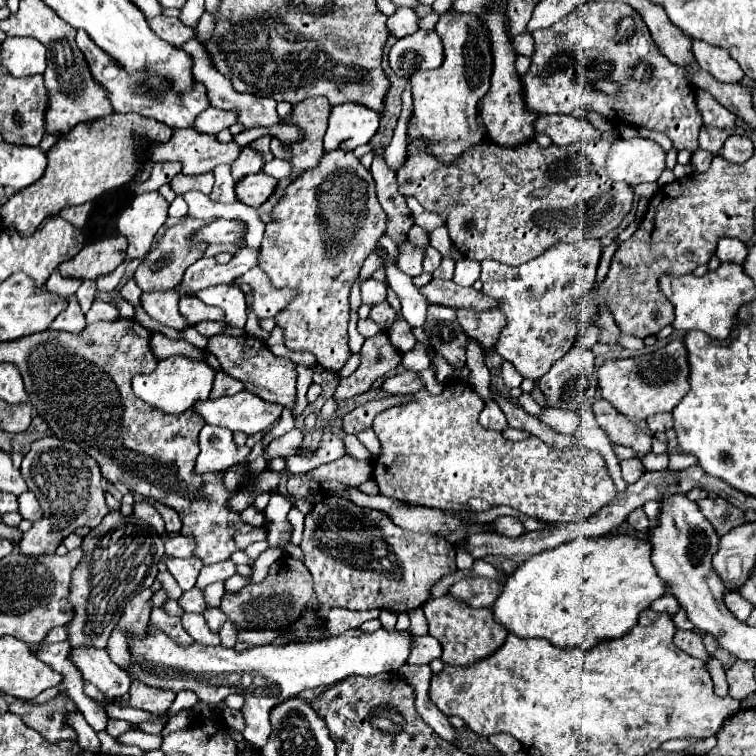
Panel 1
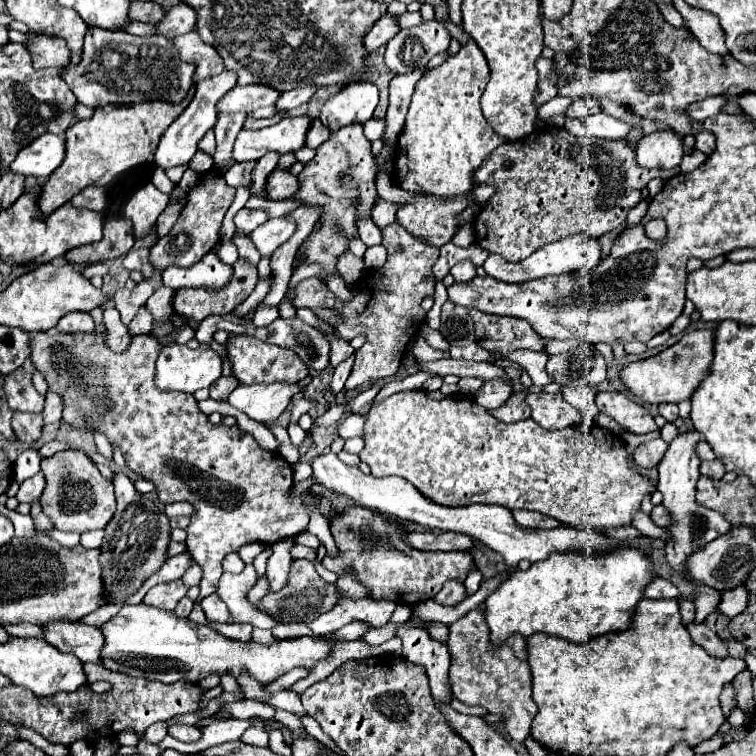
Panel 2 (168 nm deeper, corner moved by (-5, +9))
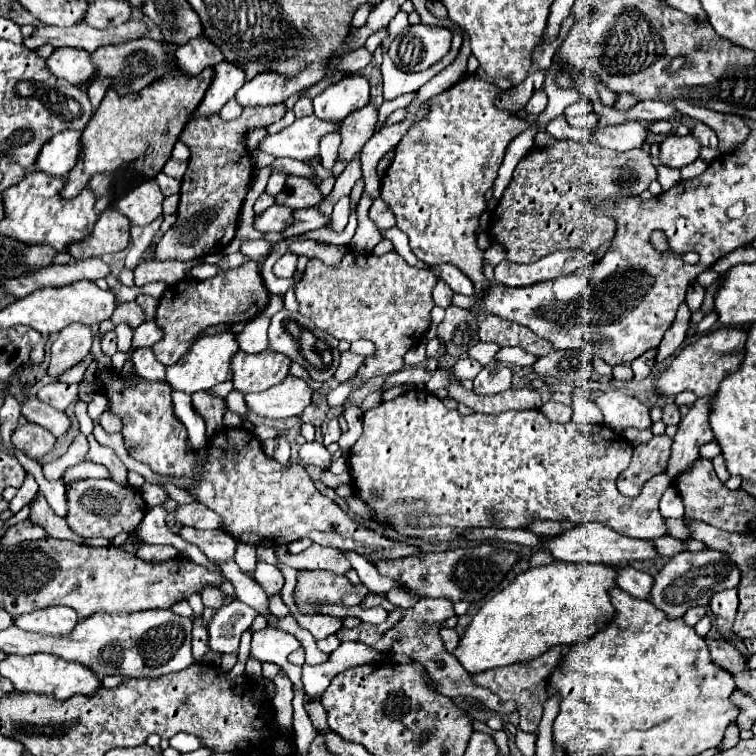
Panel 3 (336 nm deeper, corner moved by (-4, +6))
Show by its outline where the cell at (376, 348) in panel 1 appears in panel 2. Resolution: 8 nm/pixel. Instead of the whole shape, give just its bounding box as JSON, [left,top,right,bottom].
[294,222,438,391]

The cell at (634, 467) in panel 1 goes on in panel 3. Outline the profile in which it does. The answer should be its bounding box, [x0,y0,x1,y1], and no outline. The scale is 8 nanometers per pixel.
[617,436,673,496]

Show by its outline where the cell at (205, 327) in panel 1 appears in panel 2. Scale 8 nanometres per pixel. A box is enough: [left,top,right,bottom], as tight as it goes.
[234,275,272,317]

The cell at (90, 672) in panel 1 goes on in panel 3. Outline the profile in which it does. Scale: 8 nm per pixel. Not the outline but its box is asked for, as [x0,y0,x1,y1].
[15,606,79,638]

